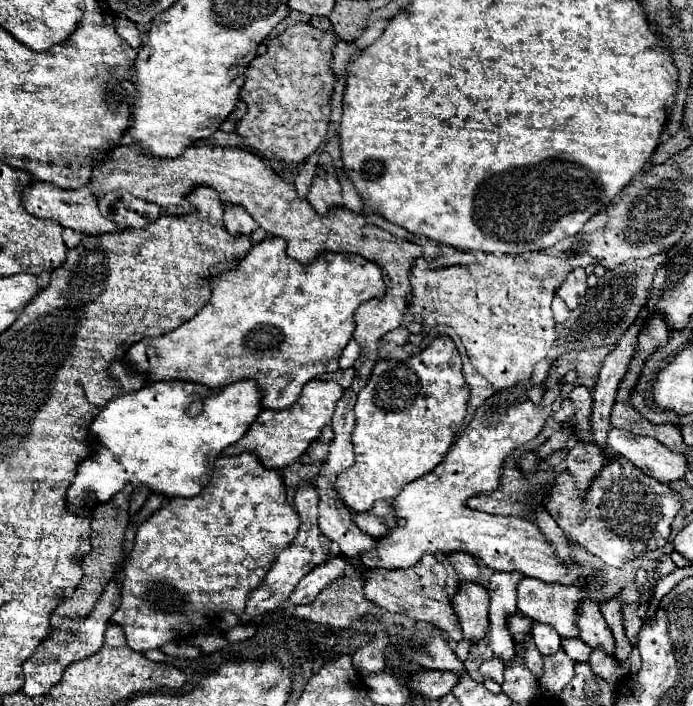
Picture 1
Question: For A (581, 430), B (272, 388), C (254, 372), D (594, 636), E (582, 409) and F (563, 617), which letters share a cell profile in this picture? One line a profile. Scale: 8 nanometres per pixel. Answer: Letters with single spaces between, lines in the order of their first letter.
A E
B C
D
F

